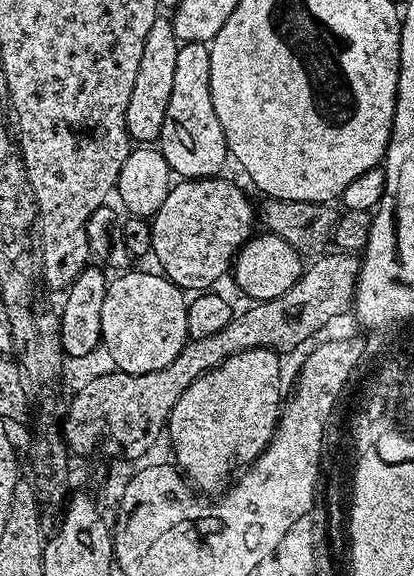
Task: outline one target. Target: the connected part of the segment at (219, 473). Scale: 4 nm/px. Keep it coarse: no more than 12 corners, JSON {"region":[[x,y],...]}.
{"region":[[279,352],[236,353],[170,414],[177,466],[221,492],[270,446]]}

